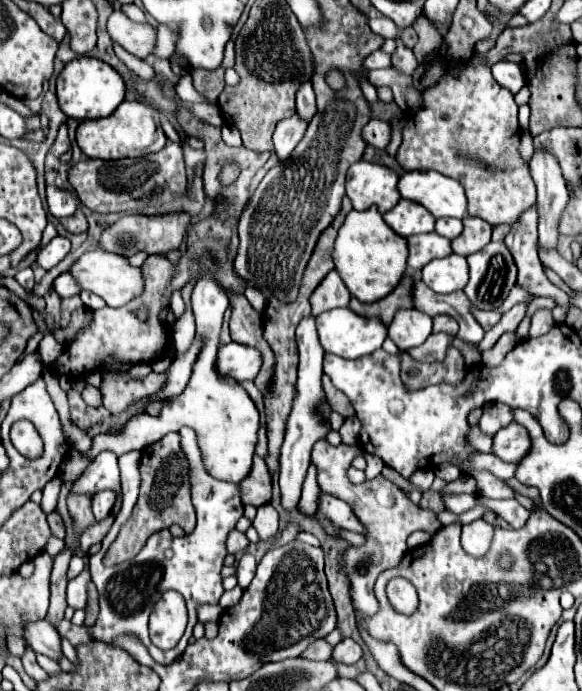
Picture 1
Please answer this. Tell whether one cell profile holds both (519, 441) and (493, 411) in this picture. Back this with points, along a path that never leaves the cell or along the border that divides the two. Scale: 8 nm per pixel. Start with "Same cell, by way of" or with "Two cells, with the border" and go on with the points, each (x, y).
Two cells, with the border (493, 437), (500, 429), (502, 429), (502, 427), (506, 427), (506, 425), (509, 425), (511, 422), (513, 422)

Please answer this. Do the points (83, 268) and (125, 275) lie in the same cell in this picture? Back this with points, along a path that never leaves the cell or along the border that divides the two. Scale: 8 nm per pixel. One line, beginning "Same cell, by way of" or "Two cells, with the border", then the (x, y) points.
Same cell, by way of (104, 272)

